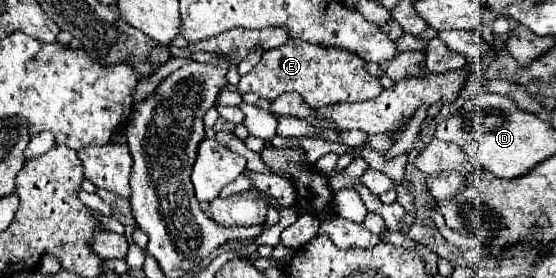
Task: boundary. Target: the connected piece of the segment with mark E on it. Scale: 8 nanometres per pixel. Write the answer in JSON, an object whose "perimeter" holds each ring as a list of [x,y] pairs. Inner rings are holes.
{"perimeter":[[[288,40],[280,48],[266,50],[256,68],[242,76],[236,88],[238,94],[254,92],[260,98],[268,100],[274,100],[284,92],[298,92],[310,108],[322,108],[336,102],[370,100],[378,96],[380,90],[382,86],[378,78],[364,70],[362,58],[358,58],[356,54],[340,48],[320,48],[304,40]]]}

